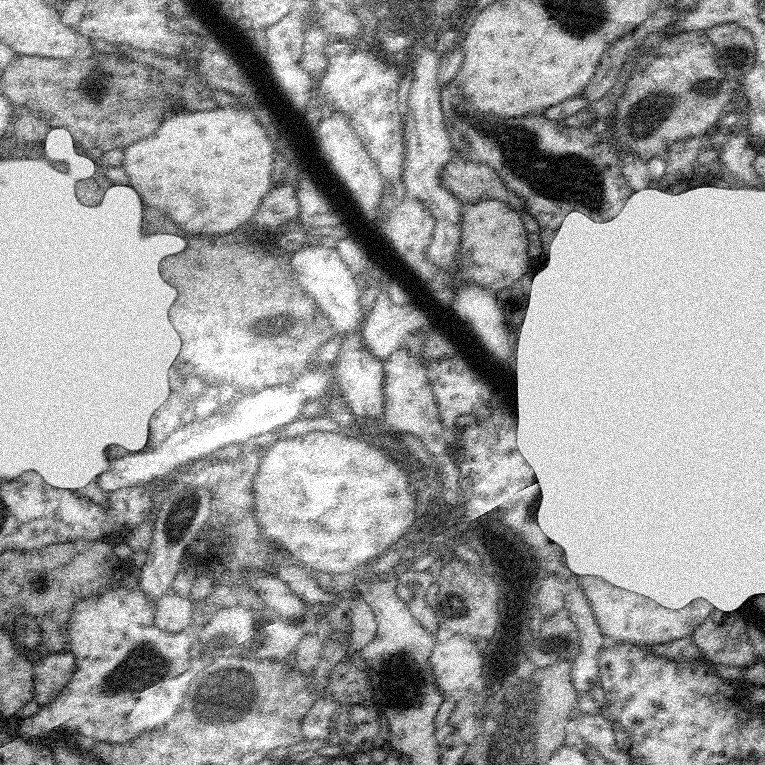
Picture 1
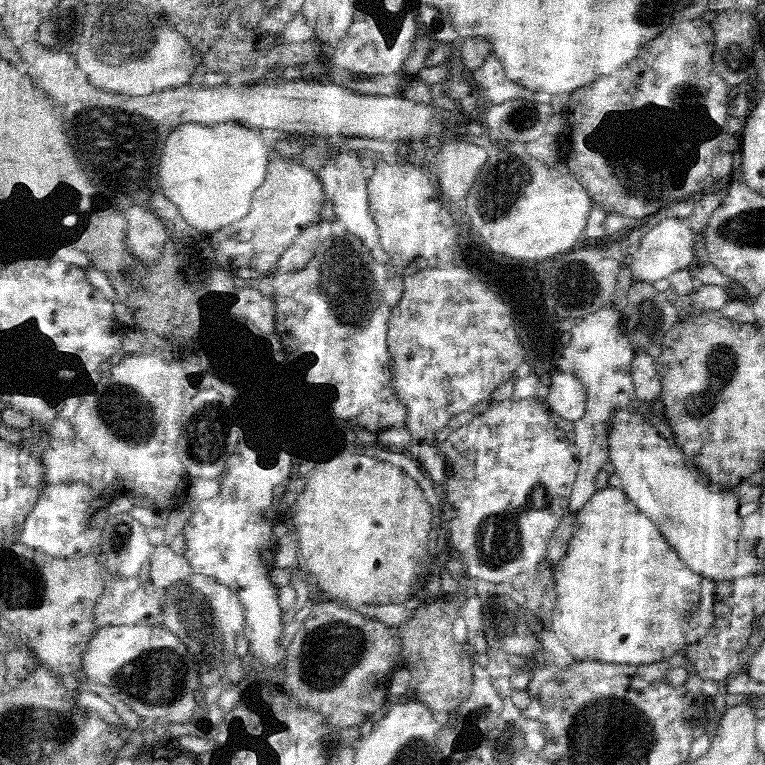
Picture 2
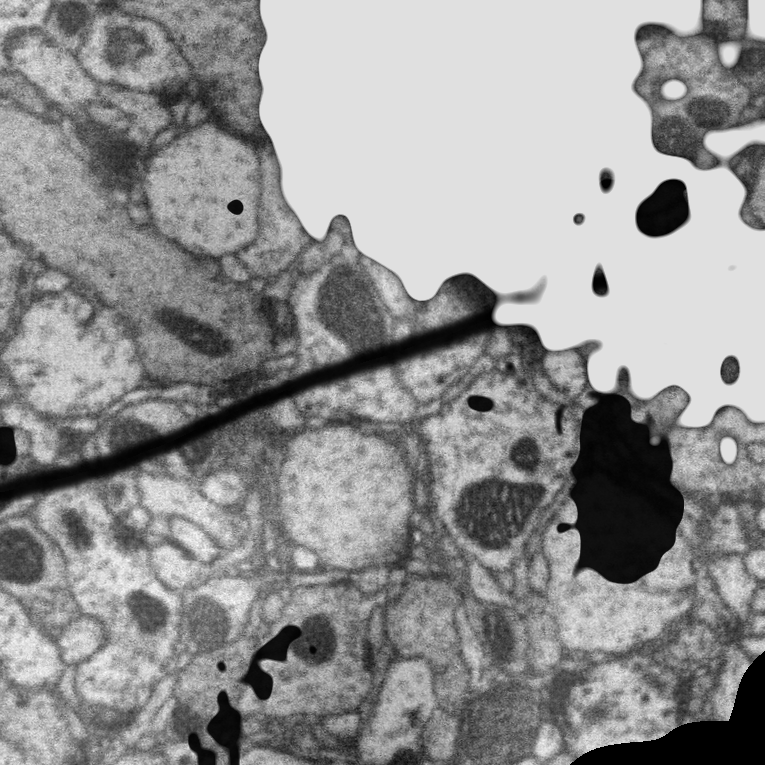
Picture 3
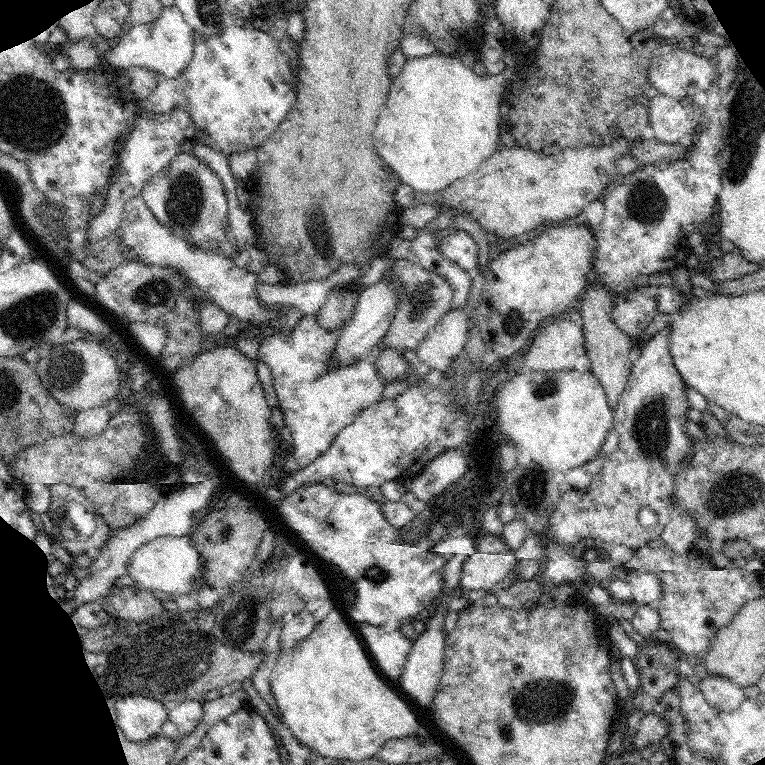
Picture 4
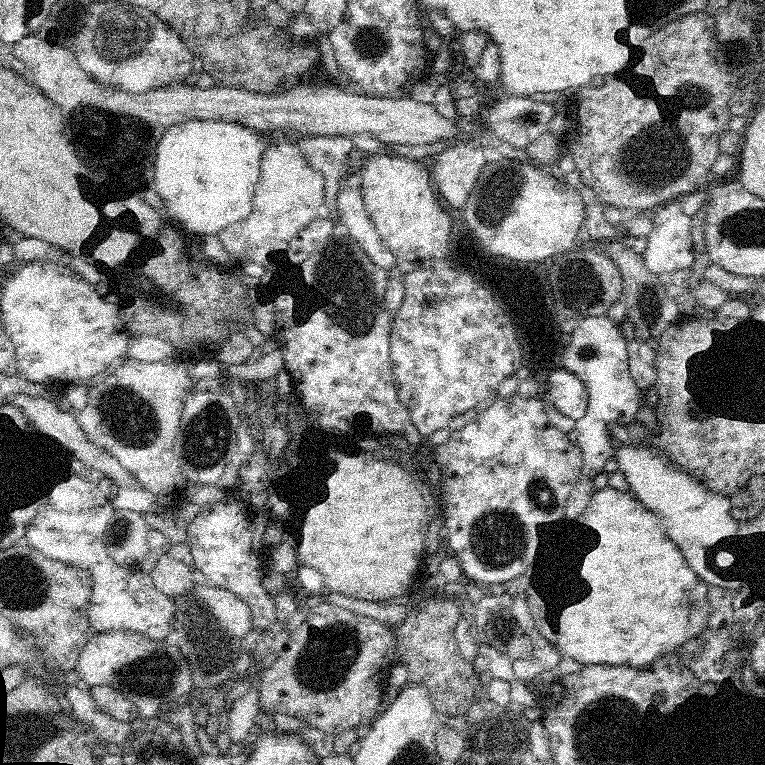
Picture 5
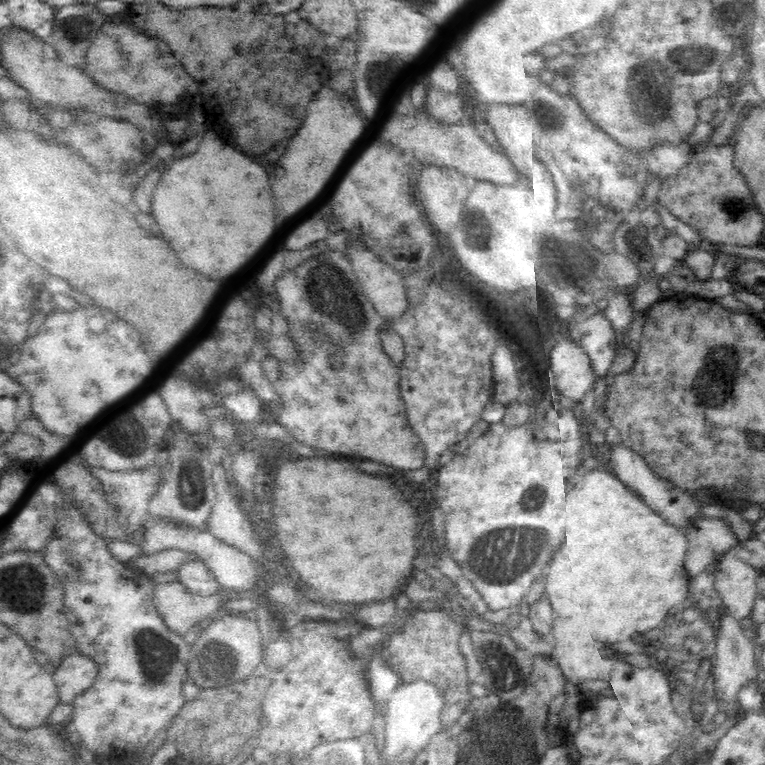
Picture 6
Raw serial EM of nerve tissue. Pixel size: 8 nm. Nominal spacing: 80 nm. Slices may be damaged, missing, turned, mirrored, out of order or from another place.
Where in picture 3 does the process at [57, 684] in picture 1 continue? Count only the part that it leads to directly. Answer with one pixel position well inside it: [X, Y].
[82, 638]

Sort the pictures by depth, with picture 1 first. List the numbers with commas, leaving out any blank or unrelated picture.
1, 4, 6, 3, 5, 2

